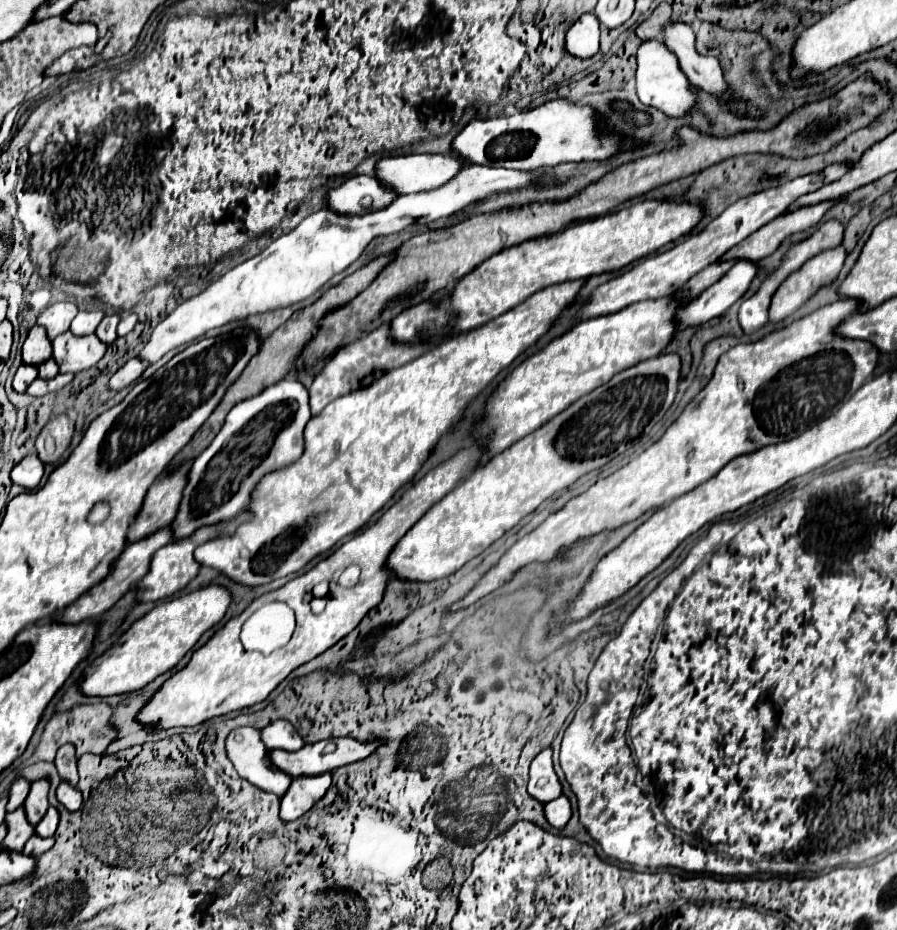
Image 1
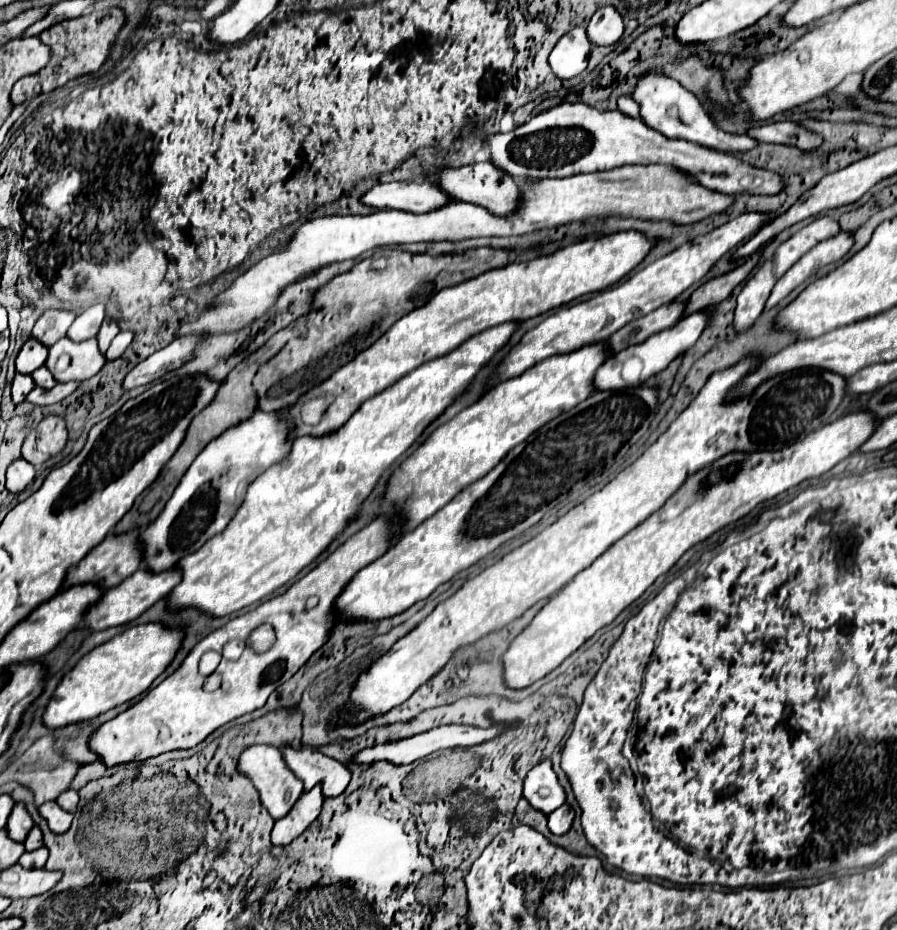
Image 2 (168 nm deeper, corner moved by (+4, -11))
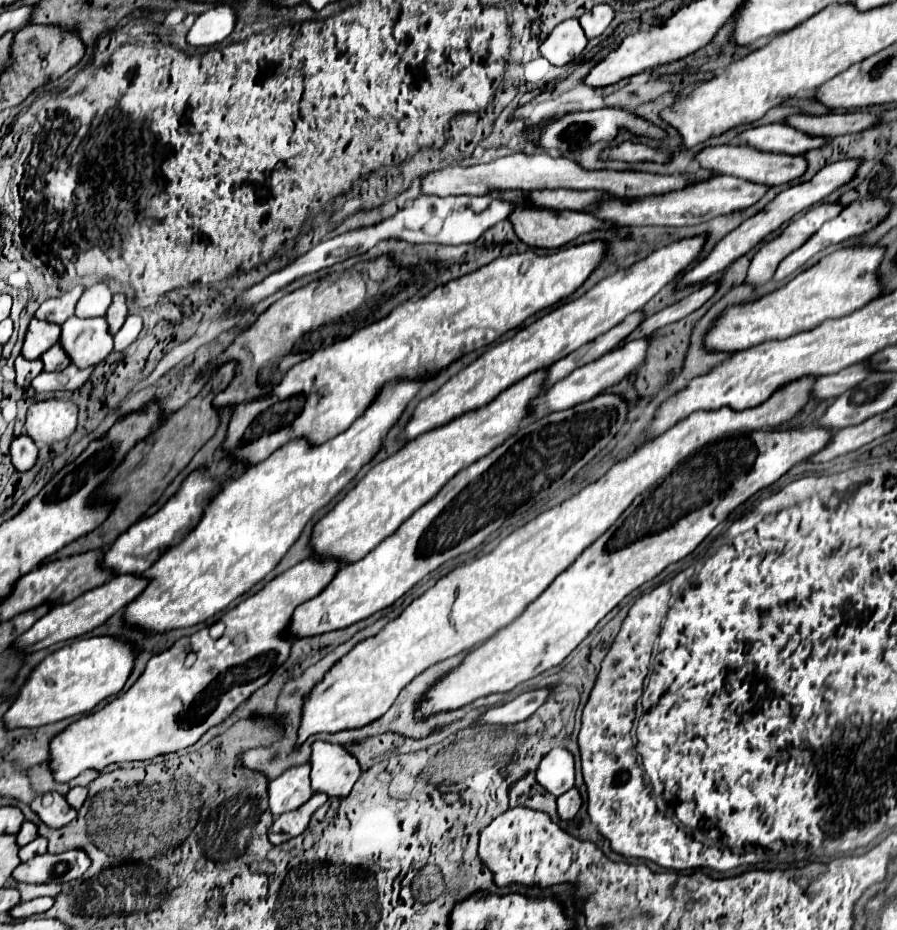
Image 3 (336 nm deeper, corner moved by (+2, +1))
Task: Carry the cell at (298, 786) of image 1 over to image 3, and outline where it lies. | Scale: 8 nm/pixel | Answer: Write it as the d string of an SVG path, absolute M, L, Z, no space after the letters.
M313 793L311 799L307 803L303 803L303 807L295 809L295 811L289 811L289 813L283 813L279 819L275 819L275 823L271 825L269 829L269 841L273 845L279 845L279 843L285 843L289 841L291 837L297 837L301 835L307 825L309 825L309 819L311 815L327 801L327 795L323 793Z

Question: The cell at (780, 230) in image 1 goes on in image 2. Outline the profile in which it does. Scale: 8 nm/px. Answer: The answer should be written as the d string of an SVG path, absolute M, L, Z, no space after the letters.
M751 255L745 265L739 265L737 269L733 269L733 271L721 275L721 277L711 279L709 283L701 285L701 287L689 297L689 303L685 305L683 317L691 315L691 313L697 313L697 311L703 311L703 309L709 309L709 307L721 303L723 299L727 299L727 297L731 295L733 287L739 285L739 283L749 275L749 271L751 271L753 265L757 263L757 259L759 259L759 255Z

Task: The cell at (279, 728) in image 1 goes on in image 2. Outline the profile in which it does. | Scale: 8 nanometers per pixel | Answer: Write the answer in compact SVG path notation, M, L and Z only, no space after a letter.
M283 747L283 755L289 763L289 769L293 769L293 773L303 779L305 791L311 791L315 785L321 785L323 797L337 797L349 785L351 771L343 763L323 755L317 749Z

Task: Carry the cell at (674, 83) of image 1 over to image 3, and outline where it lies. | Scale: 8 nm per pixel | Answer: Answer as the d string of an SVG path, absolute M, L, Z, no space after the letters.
M771 123L771 125L763 125L755 129L745 129L739 133L739 141L761 151L791 153L791 155L805 153L825 143L823 137L809 137L783 123Z

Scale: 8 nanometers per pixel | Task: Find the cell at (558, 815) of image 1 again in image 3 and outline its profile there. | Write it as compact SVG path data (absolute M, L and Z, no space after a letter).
M575 787L569 789L567 793L563 793L561 797L557 797L557 811L559 811L559 817L565 821L573 819L577 815L579 807L581 807L581 795Z

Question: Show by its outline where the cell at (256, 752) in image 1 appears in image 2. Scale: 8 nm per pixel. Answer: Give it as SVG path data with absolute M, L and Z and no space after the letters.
M253 745L249 747L243 755L241 755L241 763L239 767L243 769L243 773L255 783L259 795L261 795L261 803L263 807L269 811L269 815L277 821L281 817L285 817L295 801L301 797L303 793L303 781L299 777L293 775L293 771L287 767L283 753L271 745Z

